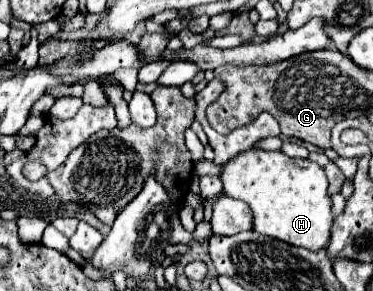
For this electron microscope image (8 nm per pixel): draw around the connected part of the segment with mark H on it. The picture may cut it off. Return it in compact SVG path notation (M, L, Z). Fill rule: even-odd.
M251 148L223 166L221 180L227 196L249 204L255 232L311 252L327 248L333 226L333 202L327 192L325 172L315 162L287 158L279 150L265 152Z

